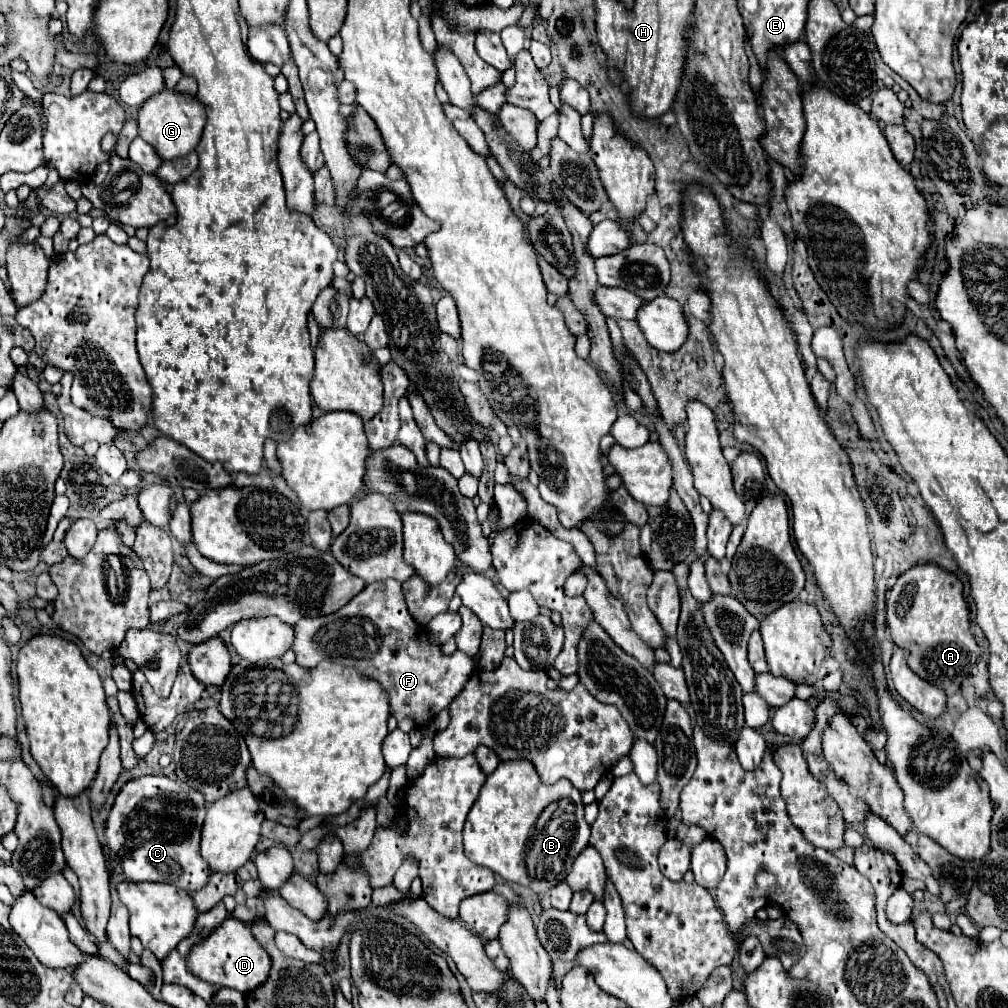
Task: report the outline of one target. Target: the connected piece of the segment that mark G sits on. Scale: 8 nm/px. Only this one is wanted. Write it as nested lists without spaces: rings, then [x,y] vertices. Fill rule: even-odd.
[[[161,90],[159,94],[151,96],[139,108],[139,136],[149,142],[157,152],[161,152],[163,160],[177,158],[181,154],[189,154],[199,144],[203,126],[207,122],[207,114],[203,102],[197,96],[177,92],[177,90]]]

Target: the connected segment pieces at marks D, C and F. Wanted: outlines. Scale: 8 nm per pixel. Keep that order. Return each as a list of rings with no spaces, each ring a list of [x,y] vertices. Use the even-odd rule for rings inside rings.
[[[227,918],[217,930],[213,930],[213,934],[209,934],[205,942],[193,946],[193,952],[189,952],[187,956],[187,966],[197,978],[205,982],[241,992],[251,992],[269,978],[271,958],[261,948],[261,944],[253,938],[249,924],[237,918]]]
[[[141,776],[123,786],[117,794],[115,804],[111,808],[105,836],[109,842],[109,850],[121,856],[121,868],[131,882],[165,882],[177,886],[187,892],[201,890],[211,876],[209,864],[199,854],[201,842],[201,826],[205,820],[205,798],[201,792],[189,788],[185,782],[175,782],[167,776]]]
[[[381,580],[369,584],[339,612],[319,618],[301,618],[295,624],[293,650],[297,664],[315,668],[321,660],[353,666],[373,680],[381,682],[389,694],[391,714],[397,718],[403,732],[427,726],[453,698],[463,690],[477,664],[471,656],[457,650],[451,656],[443,654],[439,644],[433,644],[425,628],[413,622],[403,598],[399,580]]]

